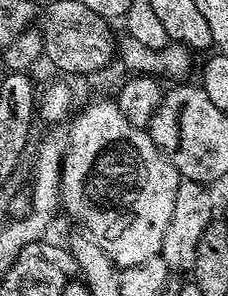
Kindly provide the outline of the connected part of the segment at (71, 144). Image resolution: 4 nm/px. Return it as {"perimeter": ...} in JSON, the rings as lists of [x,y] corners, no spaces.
{"perimeter":[[[118,101],[91,102],[72,120],[62,155],[59,197],[65,214],[67,210],[69,217],[83,225],[80,227],[95,239],[116,267],[141,264],[156,257],[162,248],[170,217],[174,215],[174,197],[181,179],[153,144],[150,133],[142,126],[129,124],[129,120],[121,116]]]}

